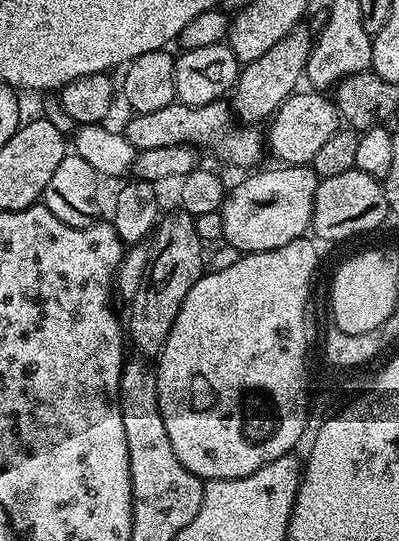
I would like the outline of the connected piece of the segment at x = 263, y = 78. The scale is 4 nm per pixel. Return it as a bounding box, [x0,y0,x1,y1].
[234,25,314,125]

